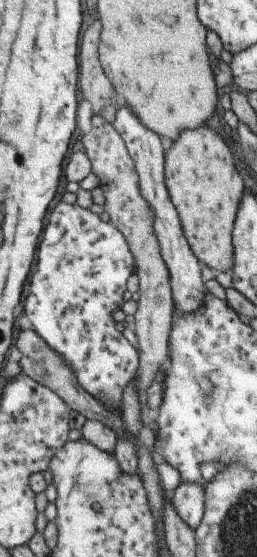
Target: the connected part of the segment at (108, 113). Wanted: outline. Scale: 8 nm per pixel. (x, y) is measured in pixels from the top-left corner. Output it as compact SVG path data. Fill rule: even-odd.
M97 19L81 37L79 85L81 85L83 99L87 99L92 105L93 115L101 115L108 122L112 122L121 103L119 103L117 91L113 89L113 84L101 69L101 63L97 57L99 31L101 31L101 21Z

